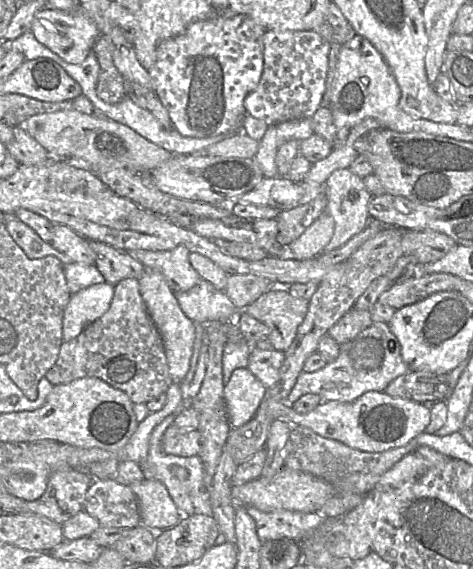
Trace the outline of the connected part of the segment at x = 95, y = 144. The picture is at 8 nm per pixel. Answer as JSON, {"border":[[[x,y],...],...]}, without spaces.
{"border":[[[75,109],[34,115],[20,127],[45,148],[51,160],[62,160],[93,173],[107,172],[115,167],[152,172],[173,157],[172,153],[149,142],[126,125],[110,119],[94,118]]]}

